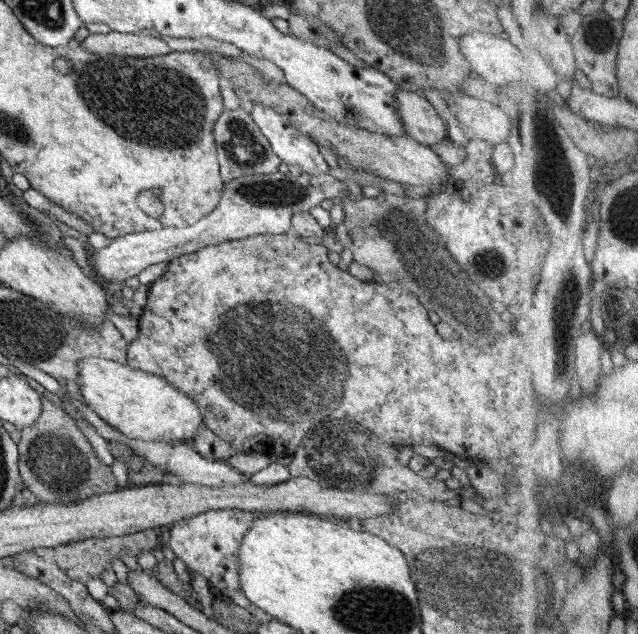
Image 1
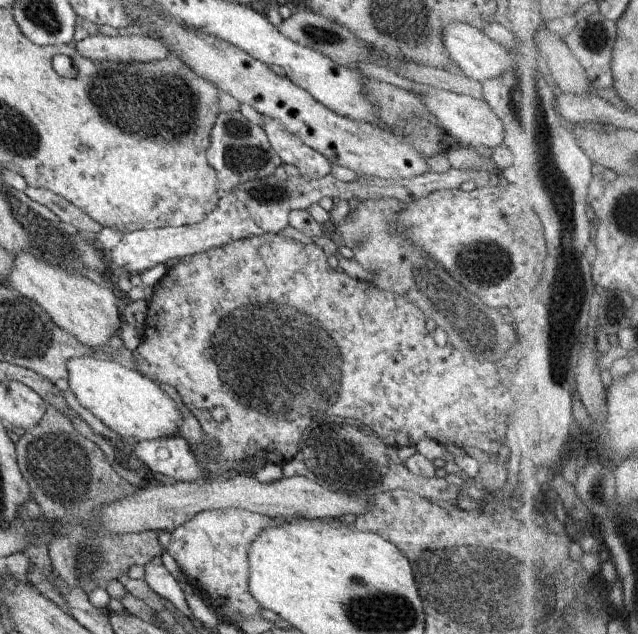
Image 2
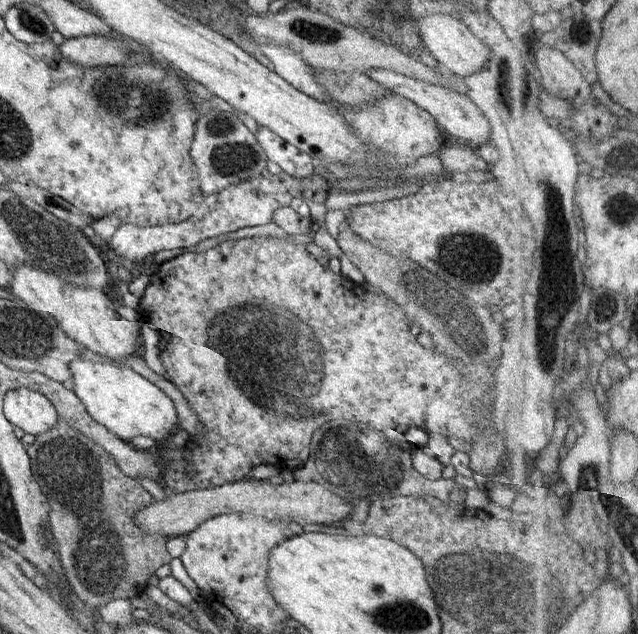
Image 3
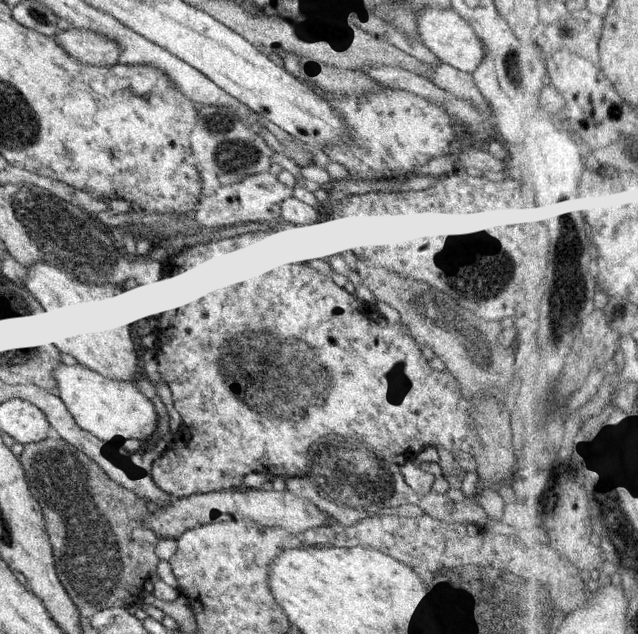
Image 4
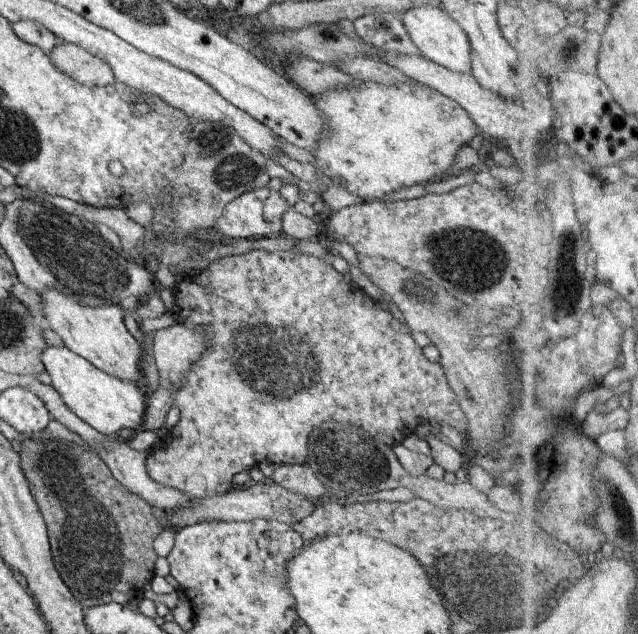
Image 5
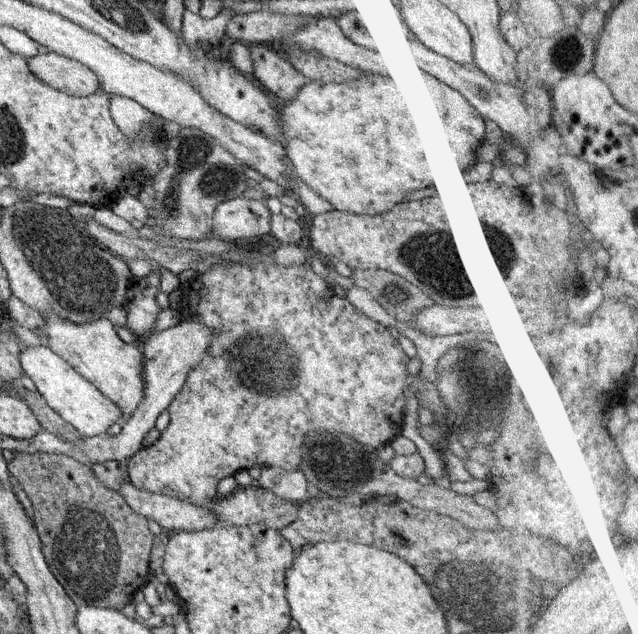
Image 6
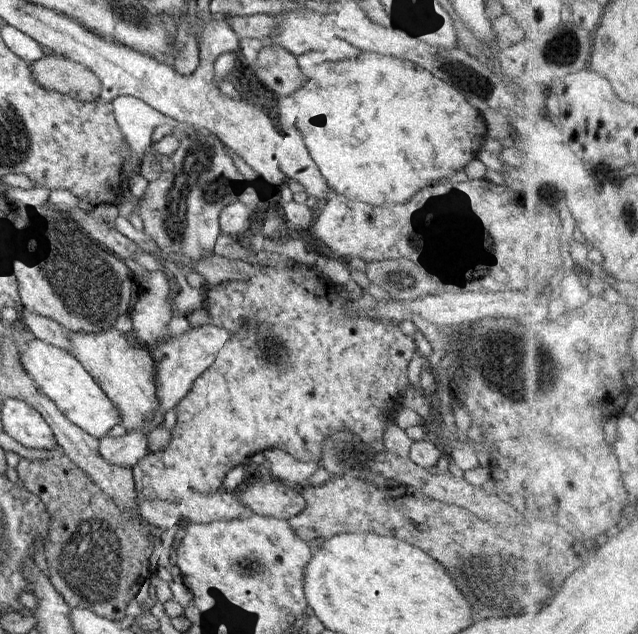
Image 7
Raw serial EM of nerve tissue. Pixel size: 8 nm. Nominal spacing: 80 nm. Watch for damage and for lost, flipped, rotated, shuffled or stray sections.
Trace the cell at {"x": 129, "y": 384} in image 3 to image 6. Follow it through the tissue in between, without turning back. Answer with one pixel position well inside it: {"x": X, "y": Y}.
{"x": 89, "y": 411}

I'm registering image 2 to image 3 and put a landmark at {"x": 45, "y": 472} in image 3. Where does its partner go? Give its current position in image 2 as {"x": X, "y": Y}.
{"x": 34, "y": 468}

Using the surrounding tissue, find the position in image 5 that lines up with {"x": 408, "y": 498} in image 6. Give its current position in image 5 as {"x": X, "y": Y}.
{"x": 417, "y": 494}

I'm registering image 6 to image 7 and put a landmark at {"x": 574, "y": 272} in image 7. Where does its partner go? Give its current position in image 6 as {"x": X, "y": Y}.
{"x": 585, "y": 274}

